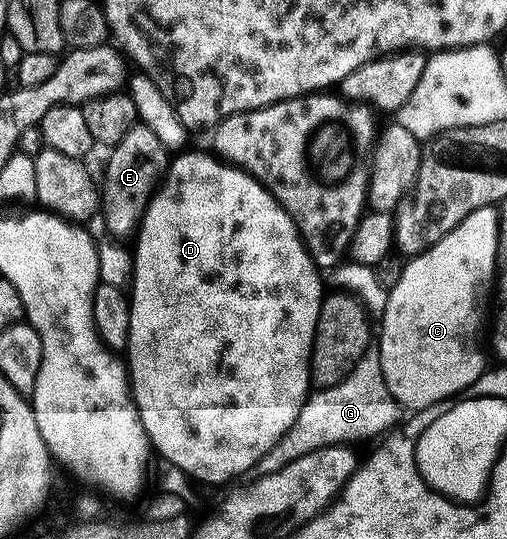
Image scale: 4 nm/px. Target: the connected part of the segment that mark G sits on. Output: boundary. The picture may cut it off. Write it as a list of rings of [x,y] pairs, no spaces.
[[[378,349],[366,350],[359,363],[349,372],[349,376],[345,376],[345,380],[333,384],[327,390],[316,389],[308,397],[297,420],[293,420],[289,432],[281,436],[283,463],[289,464],[326,446],[356,444],[355,442],[363,442],[366,438],[375,438],[378,434],[386,435],[394,427],[391,425],[400,421],[399,413],[399,402],[393,392],[389,392],[385,376],[381,372]]]

